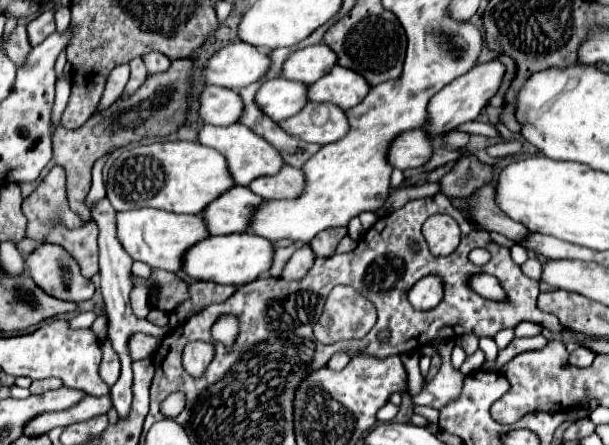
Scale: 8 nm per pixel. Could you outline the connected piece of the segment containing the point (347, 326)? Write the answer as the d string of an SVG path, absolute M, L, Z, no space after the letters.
M337 286L329 294L323 314L315 324L315 336L323 344L361 340L373 328L375 320L377 314L371 302L355 296L355 290L349 286Z

